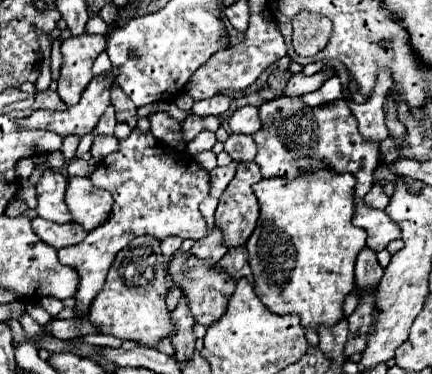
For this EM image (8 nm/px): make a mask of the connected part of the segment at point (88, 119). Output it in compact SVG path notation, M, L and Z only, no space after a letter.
M111 68L109 72L95 76L89 82L85 92L81 94L81 100L75 106L71 106L71 108L67 108L63 112L57 112L57 110L33 110L33 114L29 118L19 118L17 126L19 128L27 128L27 130L51 130L51 132L57 132L61 136L67 136L67 134L85 136L85 134L89 134L97 126L97 122L99 122L101 114L105 112L105 108L111 104L109 96L111 96L111 86L117 80L117 74L119 74L119 70Z

